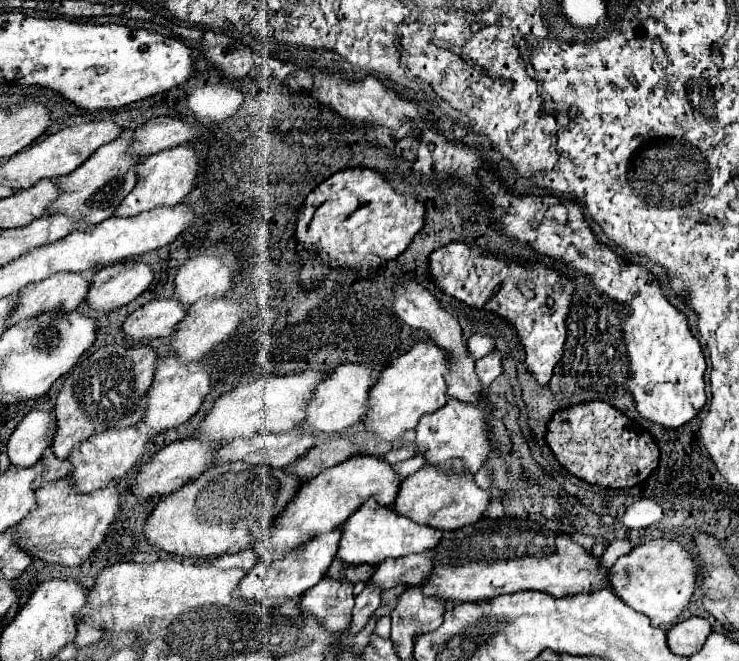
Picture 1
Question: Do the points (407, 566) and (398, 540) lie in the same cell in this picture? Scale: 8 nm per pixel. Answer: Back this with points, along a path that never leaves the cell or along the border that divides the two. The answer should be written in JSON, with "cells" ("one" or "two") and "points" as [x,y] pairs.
{"cells":"two","points":[[375,566],[386,559],[399,559],[431,550]]}

